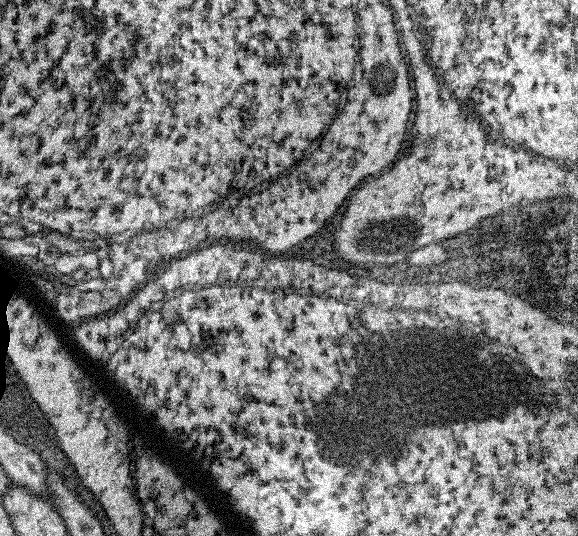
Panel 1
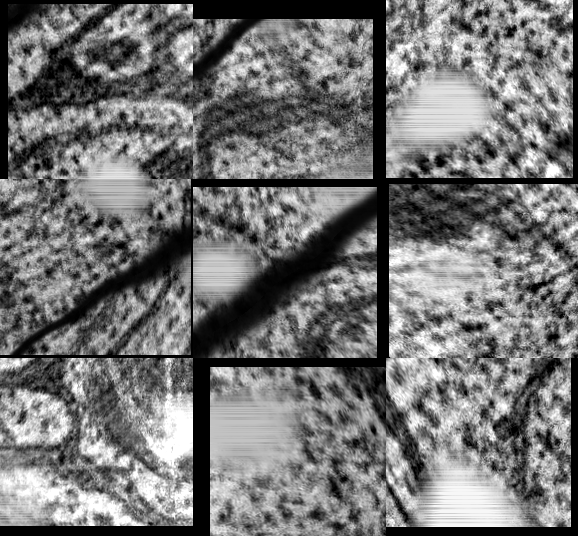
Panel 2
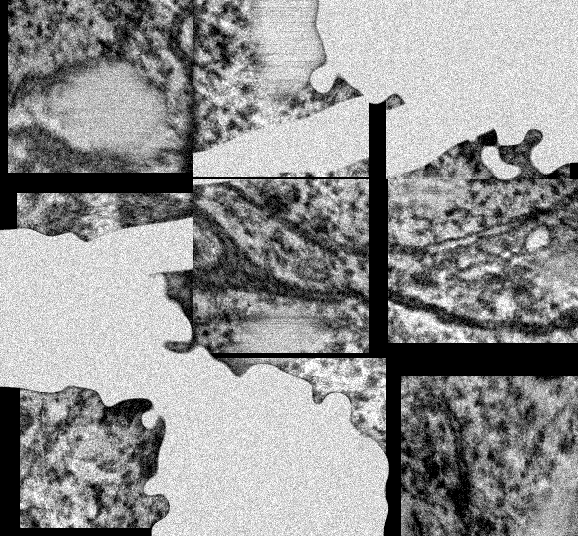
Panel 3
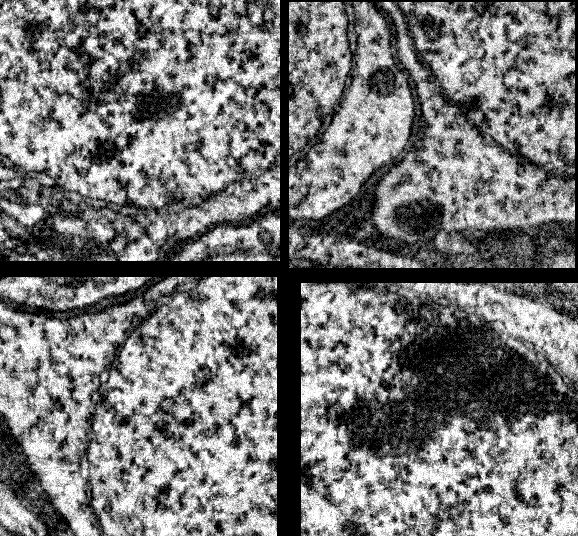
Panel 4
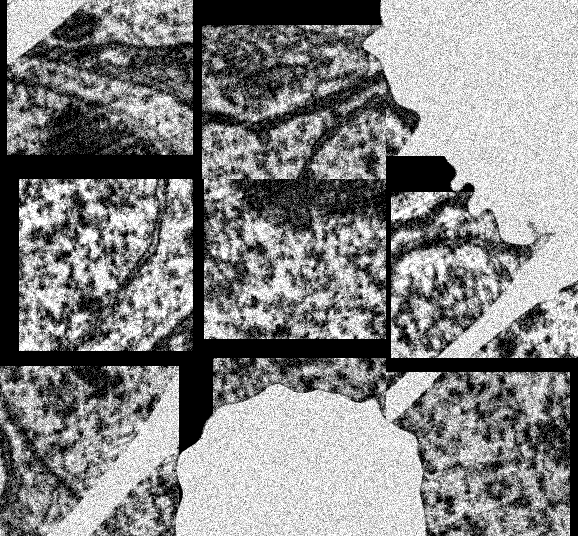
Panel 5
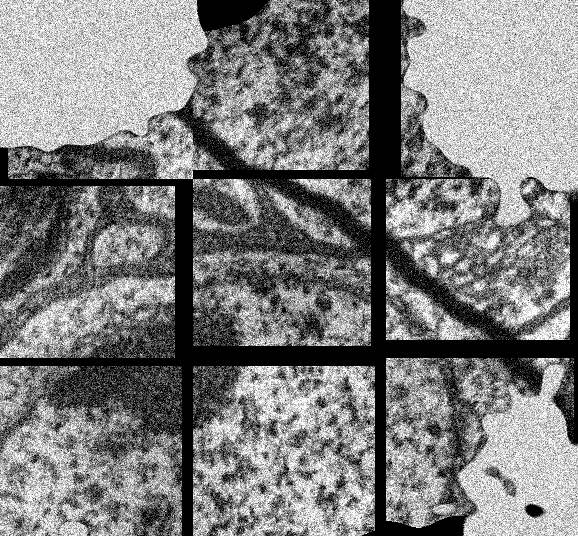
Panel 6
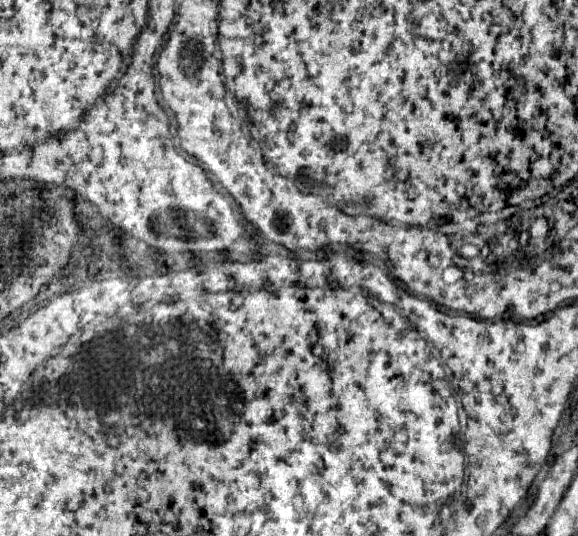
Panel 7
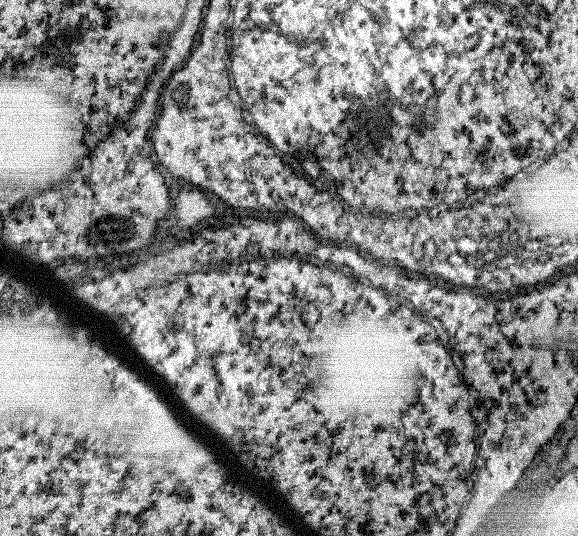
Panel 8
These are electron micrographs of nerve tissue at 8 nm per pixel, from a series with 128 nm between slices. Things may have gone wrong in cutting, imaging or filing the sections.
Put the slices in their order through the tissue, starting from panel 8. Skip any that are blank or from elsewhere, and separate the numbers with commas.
8, 5, 4, 1, 7, 3, 6, 2

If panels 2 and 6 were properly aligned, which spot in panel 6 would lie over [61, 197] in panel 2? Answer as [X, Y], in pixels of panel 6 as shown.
[322, 11]

